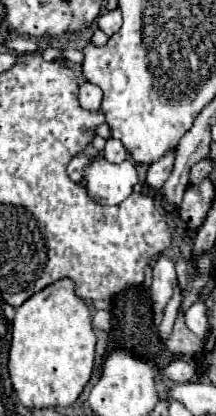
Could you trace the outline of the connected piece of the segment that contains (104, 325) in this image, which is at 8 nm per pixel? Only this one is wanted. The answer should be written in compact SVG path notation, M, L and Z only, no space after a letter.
M99 310L92 318L92 325L104 331L110 331L112 327L112 315L109 310Z

